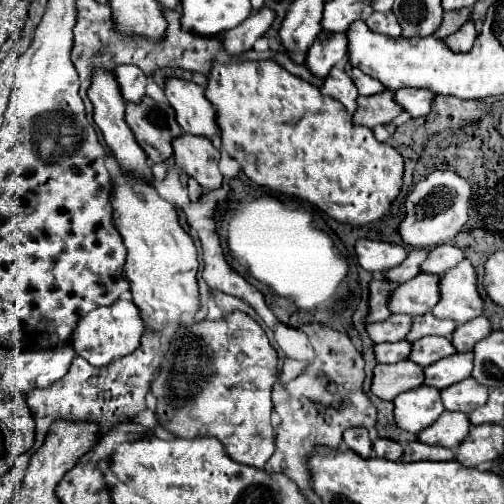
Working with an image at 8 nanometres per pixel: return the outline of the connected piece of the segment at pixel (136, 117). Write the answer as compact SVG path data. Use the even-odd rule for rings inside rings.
M143 97L139 105L127 103L125 121L153 163L167 161L173 155L173 139L183 133L175 121L173 107L149 97Z

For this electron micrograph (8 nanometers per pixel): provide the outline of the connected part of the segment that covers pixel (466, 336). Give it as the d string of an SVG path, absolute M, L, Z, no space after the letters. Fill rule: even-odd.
M479 315L463 325L459 325L451 337L451 343L457 347L459 353L473 351L475 343L485 339L491 333L491 321L485 315Z

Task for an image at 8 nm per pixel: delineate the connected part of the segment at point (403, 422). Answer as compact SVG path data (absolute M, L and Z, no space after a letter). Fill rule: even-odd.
M427 385L397 395L393 403L397 425L411 433L427 429L445 411L441 403L441 391Z

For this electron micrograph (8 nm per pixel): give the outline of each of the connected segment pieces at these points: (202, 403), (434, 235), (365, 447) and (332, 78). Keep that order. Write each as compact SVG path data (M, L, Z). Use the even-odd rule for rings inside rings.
M231 313L219 321L181 325L161 371L151 383L157 397L159 423L177 437L217 437L233 461L263 469L275 451L271 427L271 389L279 379L277 353L263 329L245 313ZM191 395L191 407L187 397Z
M433 171L429 177L425 177L415 185L415 189L409 193L405 201L407 217L399 225L403 241L411 247L425 247L425 249L449 243L459 233L459 229L467 225L469 197L471 185L467 179L457 175L455 171Z
M355 427L355 429L347 429L347 433L343 433L343 441L345 445L355 451L359 457L369 459L373 449L371 449L371 439L369 439L369 431L363 427Z
M335 67L327 75L321 93L341 101L349 113L357 111L357 89L355 89L355 83L351 81L349 73L343 67Z

